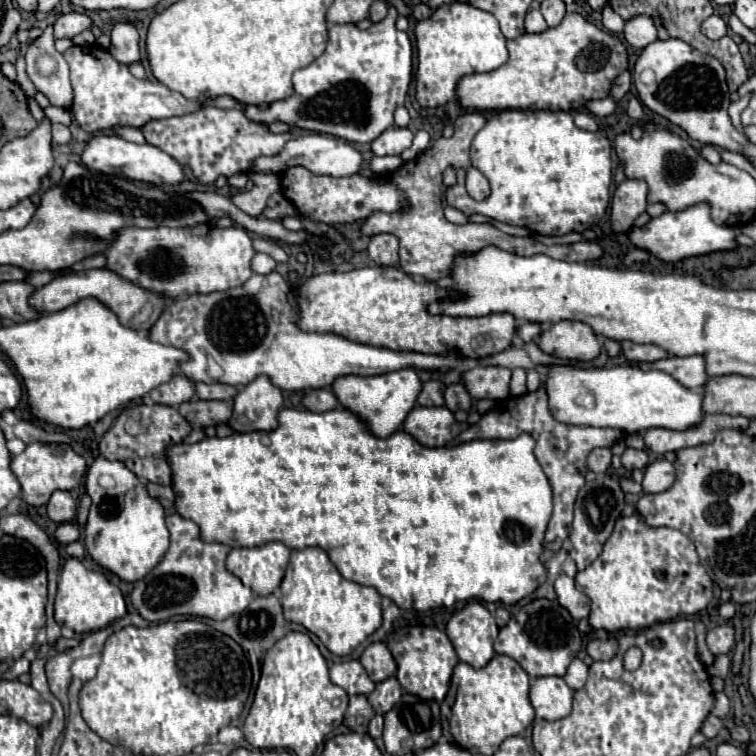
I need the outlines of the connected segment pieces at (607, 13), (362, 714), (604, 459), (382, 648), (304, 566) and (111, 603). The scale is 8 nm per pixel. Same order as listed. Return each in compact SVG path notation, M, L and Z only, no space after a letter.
M605 5L605 7L603 7L603 25L605 25L605 29L611 31L611 33L621 33L625 21L623 21L609 5Z
M353 695L353 697L349 697L349 707L345 711L343 723L351 731L365 733L367 731L367 725L369 725L369 721L371 721L373 715L375 715L375 711L371 709L367 697L365 695Z
M595 449L591 451L587 465L593 473L605 473L611 467L611 457L613 457L611 449Z
M371 643L363 655L361 655L361 665L365 667L365 671L369 673L369 677L375 681L375 683L381 683L385 681L387 677L395 675L397 671L397 665L387 649L385 643Z
M321 547L291 551L291 561L281 581L281 593L287 621L299 623L317 635L333 655L349 655L359 643L381 627L381 595L373 587L343 579Z
M67 559L59 583L57 583L57 597L55 597L55 621L73 629L77 635L85 635L97 629L107 627L115 619L125 615L125 601L121 589L113 585L107 575L99 569L87 569L79 559Z

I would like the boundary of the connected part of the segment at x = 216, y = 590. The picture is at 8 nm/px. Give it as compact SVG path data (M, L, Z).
M179 513L167 517L167 529L171 533L169 551L149 575L135 583L131 591L131 601L139 615L155 623L167 621L175 615L209 617L221 621L235 613L241 613L251 603L253 593L239 581L239 577L231 575L225 569L225 557L231 547L223 543L203 541L199 527L193 521L183 519Z

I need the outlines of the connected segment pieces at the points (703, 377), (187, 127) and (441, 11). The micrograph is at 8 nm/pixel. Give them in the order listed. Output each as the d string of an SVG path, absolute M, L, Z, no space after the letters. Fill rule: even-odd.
M699 355L693 357L667 357L661 361L655 361L653 365L639 365L641 369L661 369L665 373L669 373L671 377L675 377L681 385L689 387L689 389L699 389L707 383L709 375L705 371L705 361Z
M205 107L183 117L149 121L139 129L149 145L171 155L181 167L189 167L203 185L215 183L219 175L231 177L235 173L249 173L255 165L255 159L263 155L279 155L283 145L295 139L293 133L271 133L267 125L247 119L243 111L217 107Z
M447 3L433 11L433 17L415 25L417 41L417 101L423 107L439 107L455 97L457 81L467 73L499 69L507 61L505 37L497 19L469 3Z

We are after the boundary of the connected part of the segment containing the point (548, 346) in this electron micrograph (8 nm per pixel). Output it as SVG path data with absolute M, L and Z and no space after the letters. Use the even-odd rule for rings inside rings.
M559 321L539 337L539 347L559 359L593 361L601 353L601 343L589 325L579 321Z

